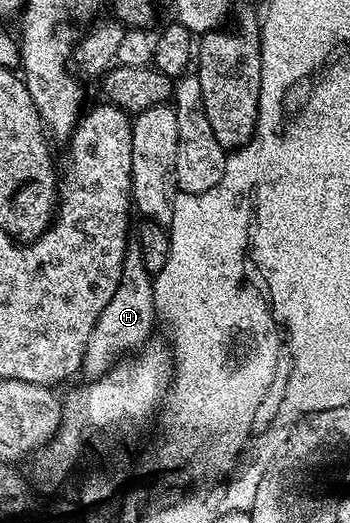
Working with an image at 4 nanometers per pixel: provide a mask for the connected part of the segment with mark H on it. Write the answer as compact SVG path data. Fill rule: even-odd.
M129 245L116 294L105 306L89 335L82 359L83 373L88 374L89 379L97 379L109 372L118 359L141 349L151 339L149 336L154 328L154 320L156 324L157 318L152 274L142 263L142 254L138 246Z

